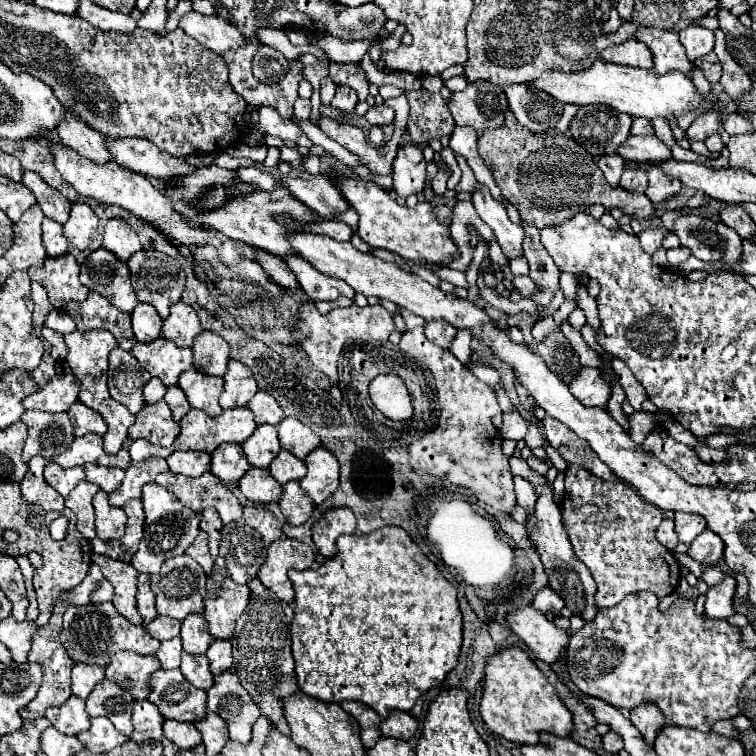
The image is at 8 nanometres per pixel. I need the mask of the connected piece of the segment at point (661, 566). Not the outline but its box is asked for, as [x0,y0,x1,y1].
[561,463,681,609]

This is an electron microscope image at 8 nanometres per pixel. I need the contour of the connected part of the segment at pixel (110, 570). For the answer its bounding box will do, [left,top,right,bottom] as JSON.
[93,555,143,623]

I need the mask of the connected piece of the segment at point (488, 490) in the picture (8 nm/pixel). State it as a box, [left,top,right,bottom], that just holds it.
[399,327,517,513]

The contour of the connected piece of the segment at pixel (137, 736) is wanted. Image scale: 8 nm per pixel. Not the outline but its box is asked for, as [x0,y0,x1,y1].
[131,701,163,743]

